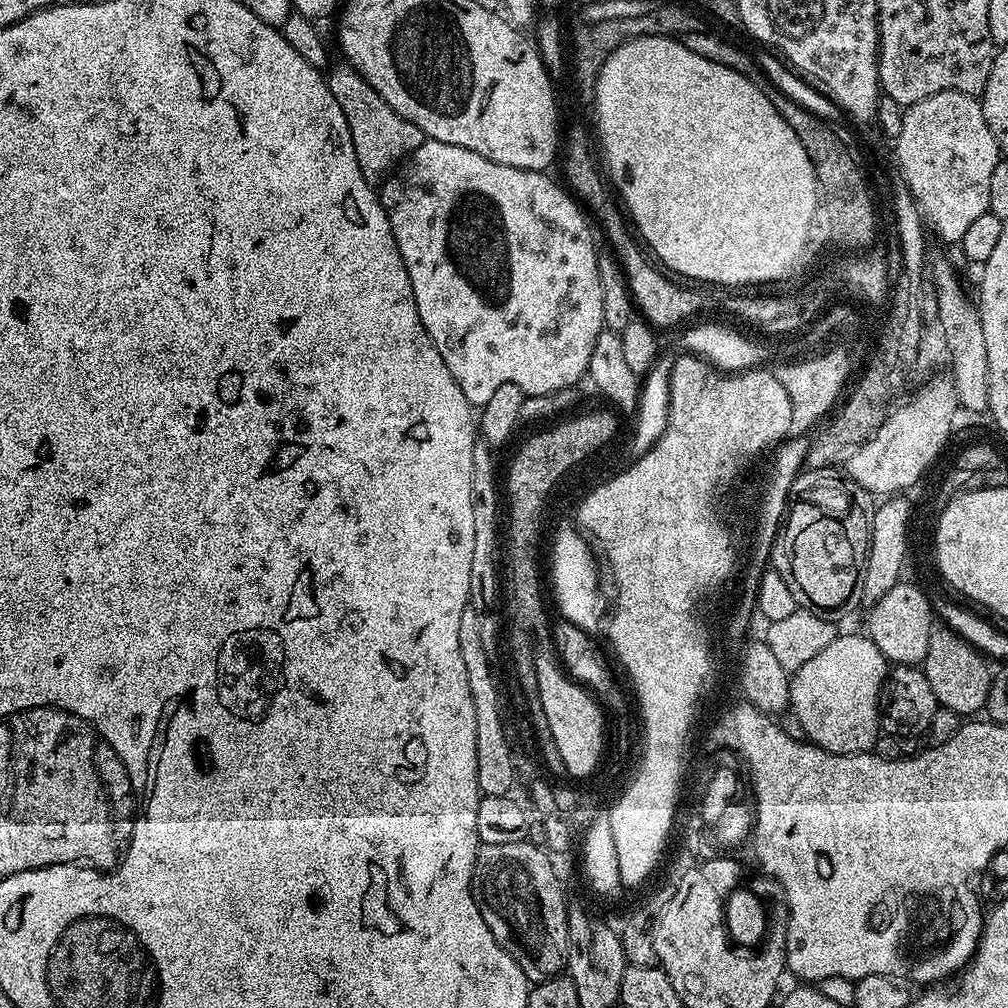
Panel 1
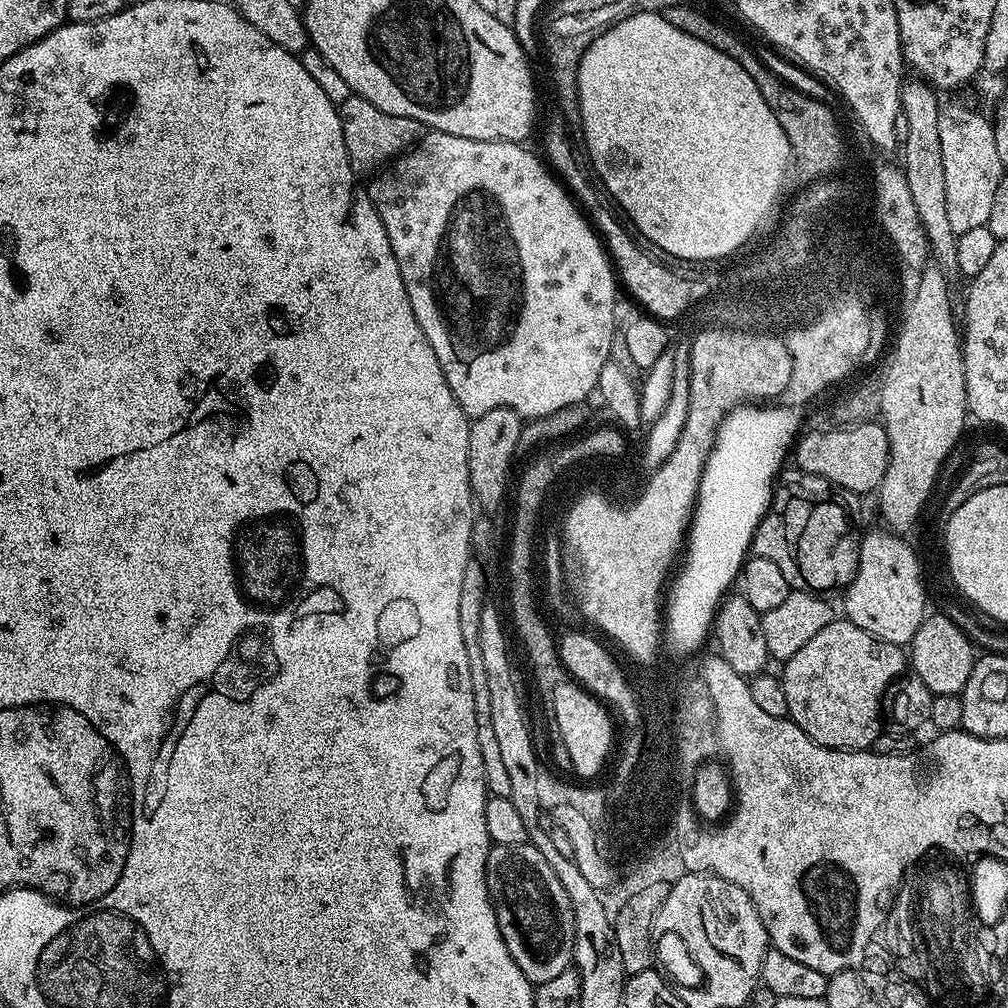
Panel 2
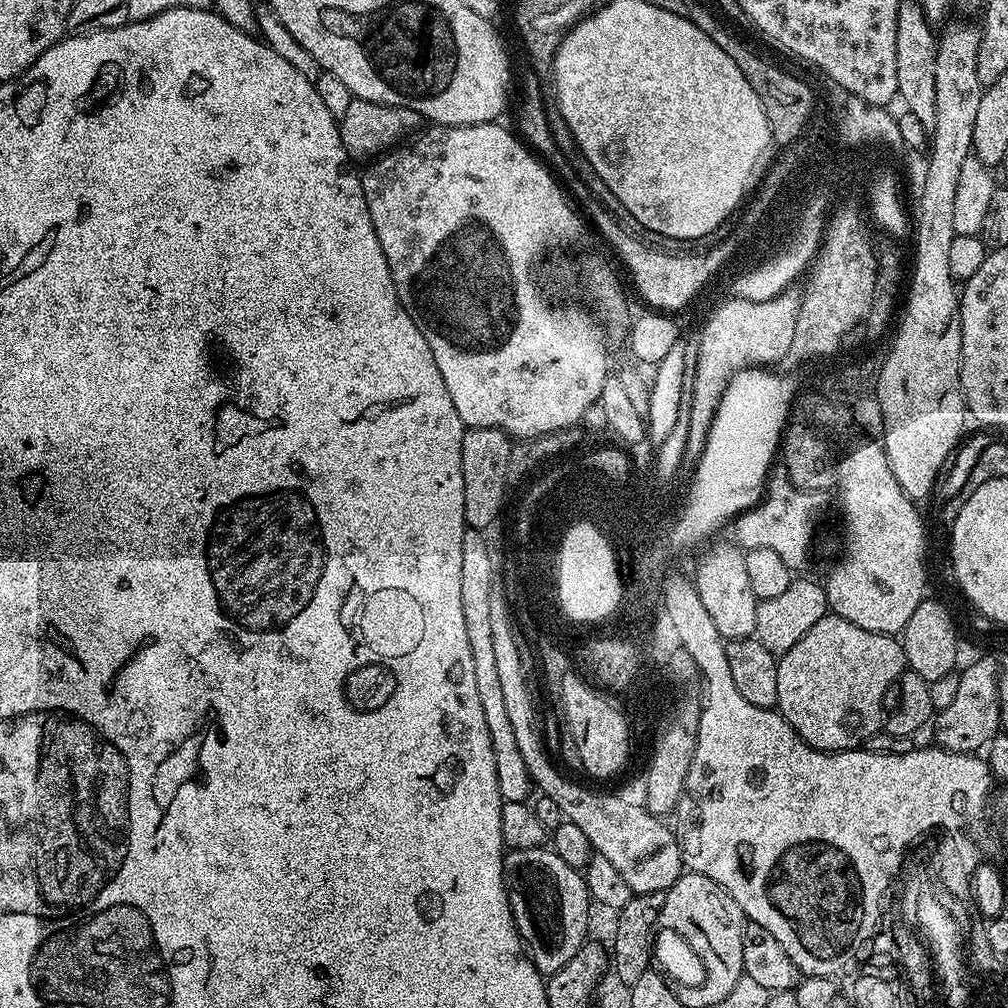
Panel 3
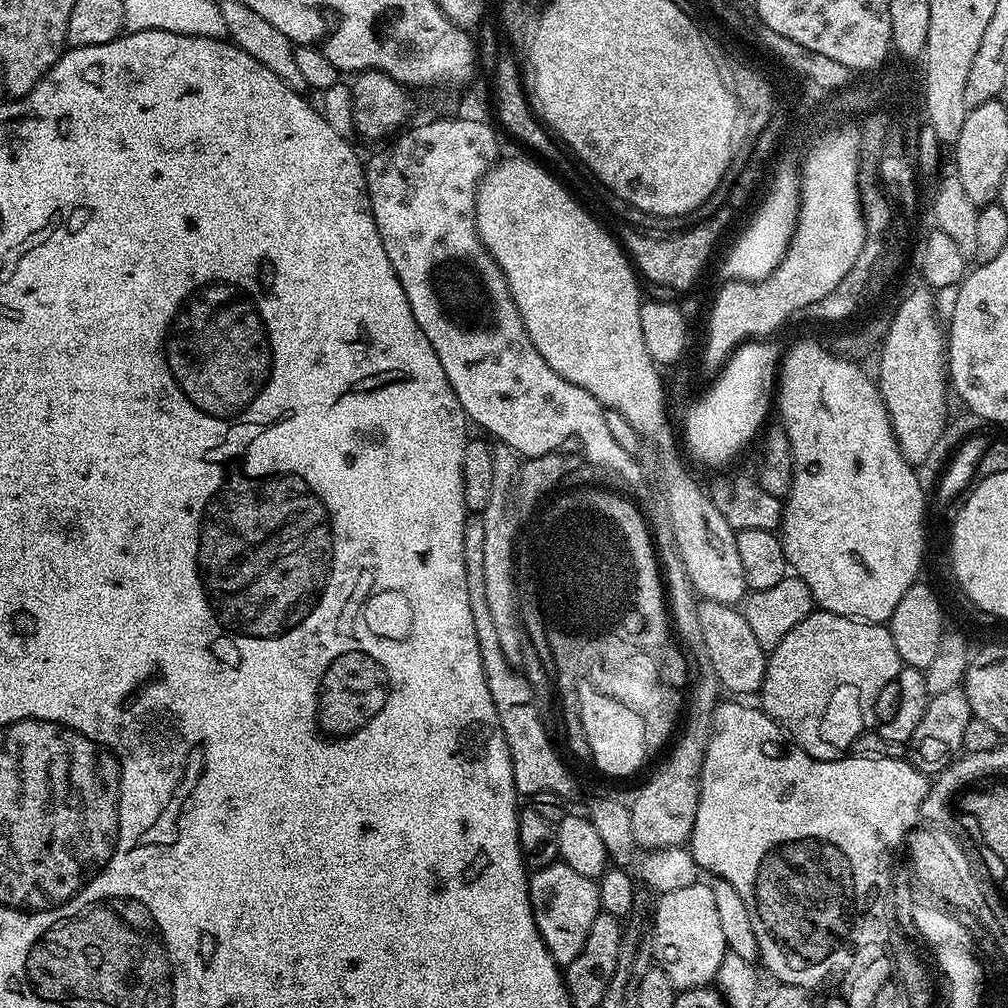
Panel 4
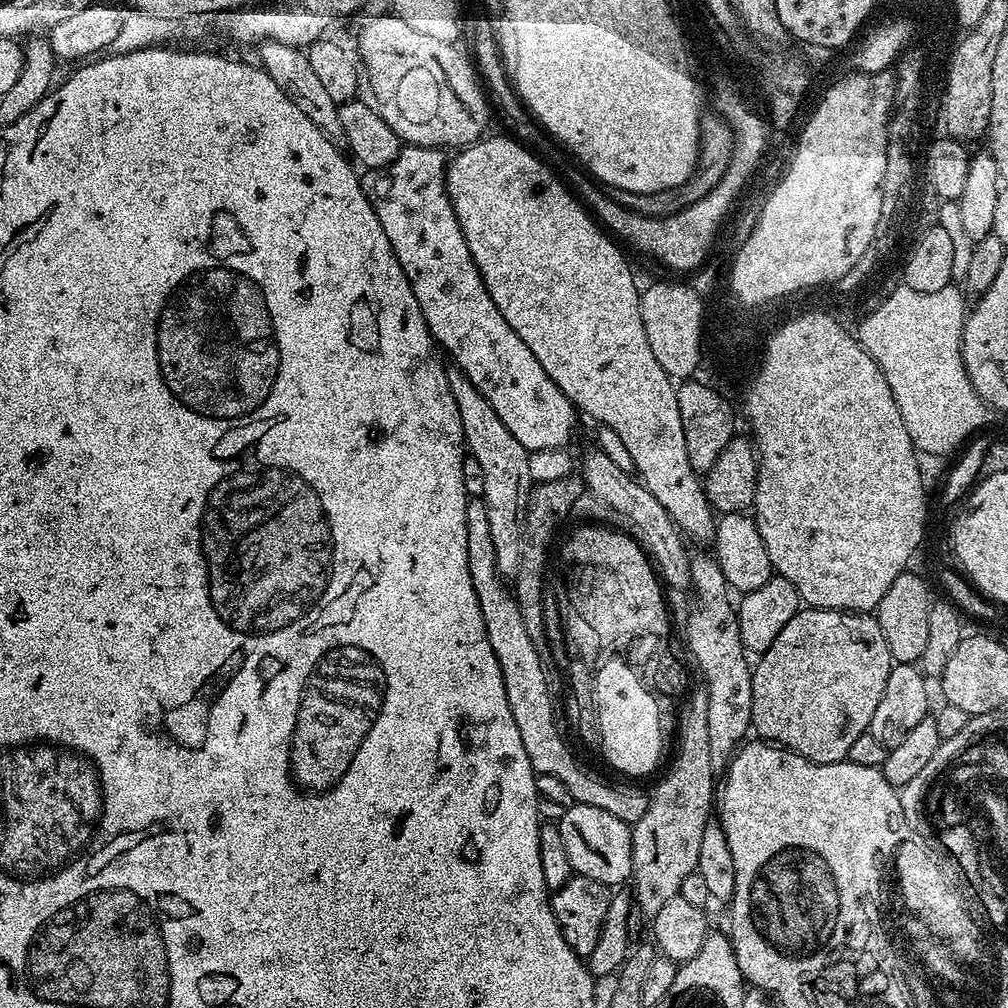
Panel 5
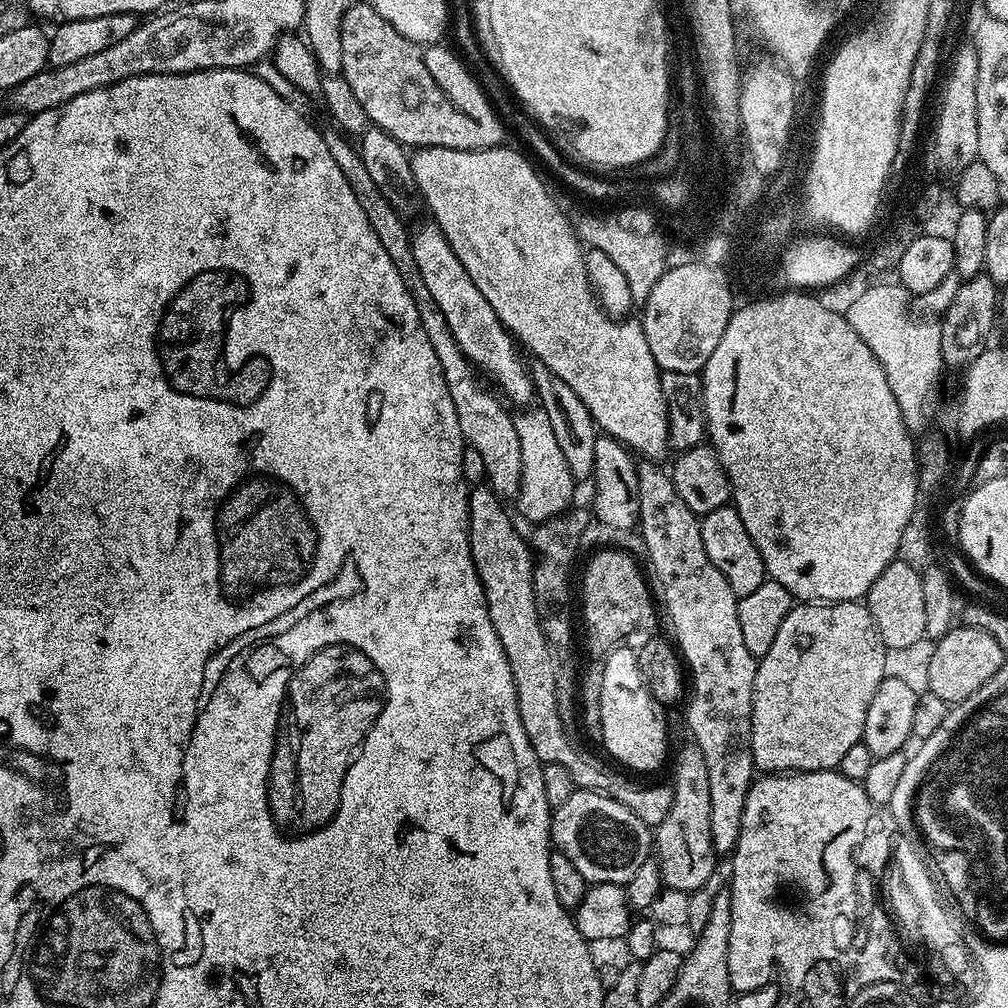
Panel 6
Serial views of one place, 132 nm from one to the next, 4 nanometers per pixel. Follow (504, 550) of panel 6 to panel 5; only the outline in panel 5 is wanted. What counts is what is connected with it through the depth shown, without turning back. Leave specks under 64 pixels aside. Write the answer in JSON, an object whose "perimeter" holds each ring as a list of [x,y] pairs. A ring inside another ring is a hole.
{"perimeter":[[[480,498],[469,499],[466,506],[466,558],[470,566],[470,582],[474,586],[474,594],[478,594],[482,622],[486,622],[486,638],[490,642],[490,650],[494,650],[494,658],[498,658],[502,682],[506,686],[506,702],[510,702],[510,714],[514,714],[514,723],[518,726],[518,735],[522,737],[522,747],[526,750],[532,771],[537,776],[550,774],[558,778],[558,782],[570,790],[575,803],[598,806],[598,810],[606,810],[614,814],[614,818],[622,818],[622,822],[633,826],[647,810],[649,793],[639,792],[636,788],[619,788],[596,776],[587,776],[556,729],[552,692],[548,689],[548,676],[544,673],[547,672],[546,665],[538,658],[534,642],[530,642],[530,634],[526,630],[526,622],[522,622],[522,610],[518,610],[515,595],[509,589],[508,592],[504,589],[505,581],[494,558],[494,542],[490,542],[486,506]]]}

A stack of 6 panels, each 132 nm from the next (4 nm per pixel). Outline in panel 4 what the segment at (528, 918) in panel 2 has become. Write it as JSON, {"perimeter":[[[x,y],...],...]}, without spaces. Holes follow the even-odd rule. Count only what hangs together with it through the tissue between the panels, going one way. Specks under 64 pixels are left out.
{"perimeter":[[[557,862],[535,869],[529,875],[528,897],[538,934],[542,934],[542,942],[556,963],[566,966],[574,962],[586,943],[586,934],[590,934],[590,925],[602,910],[599,883],[578,874],[578,870],[570,870],[563,862]]]}

